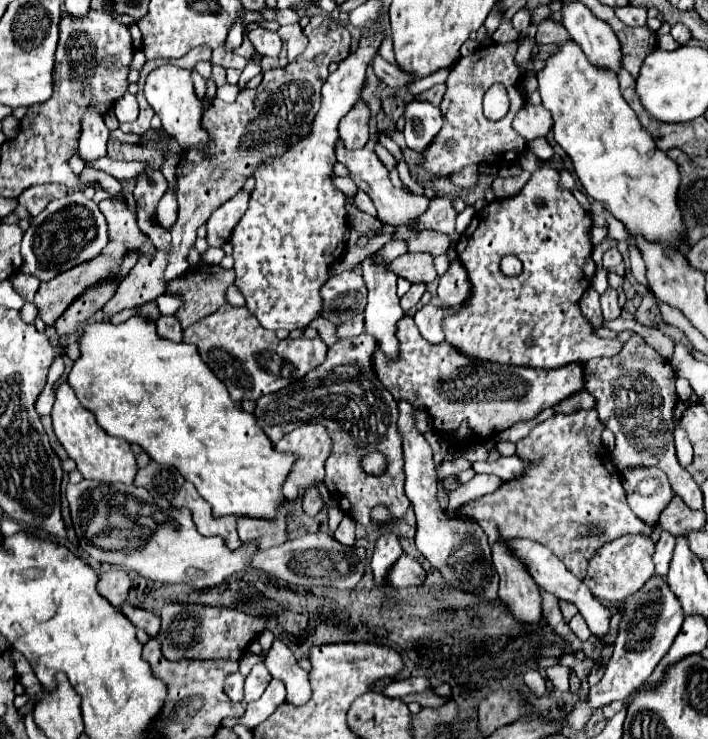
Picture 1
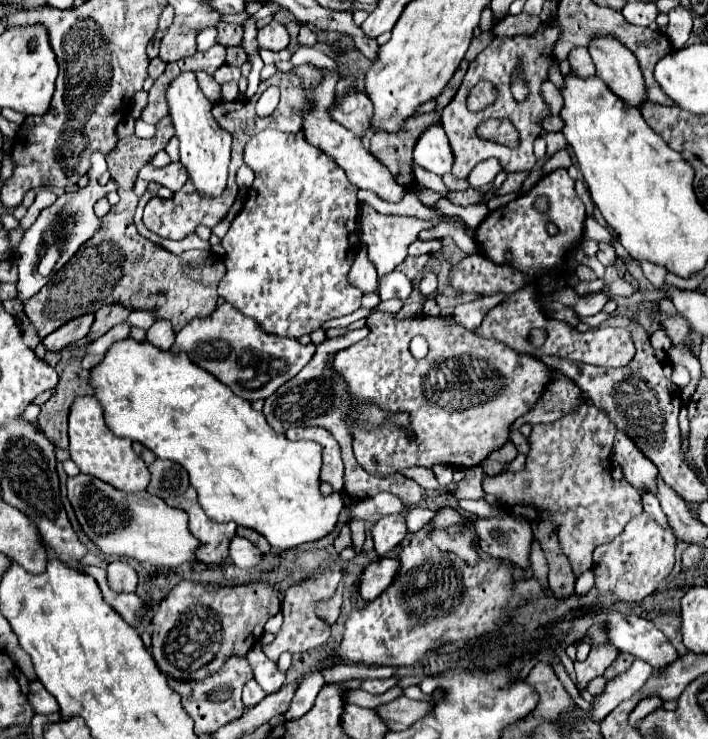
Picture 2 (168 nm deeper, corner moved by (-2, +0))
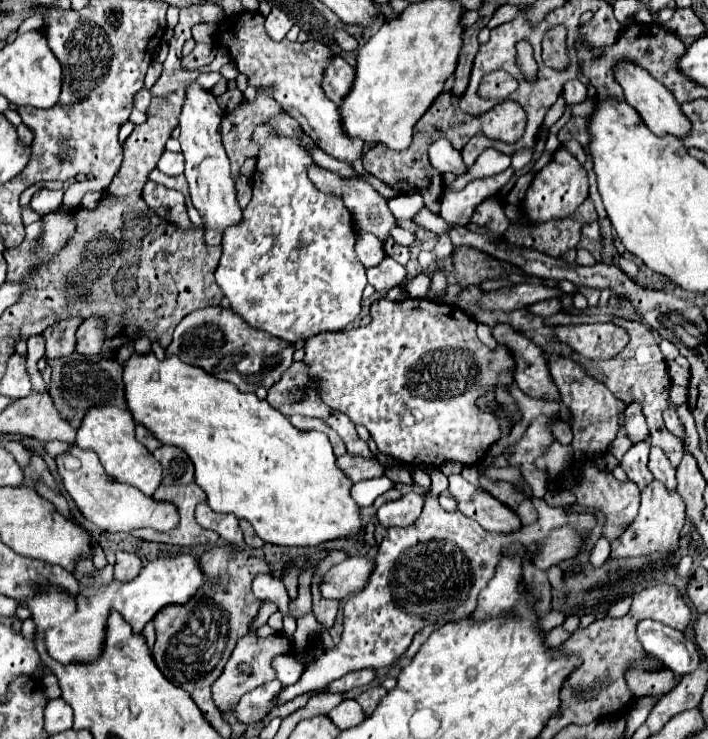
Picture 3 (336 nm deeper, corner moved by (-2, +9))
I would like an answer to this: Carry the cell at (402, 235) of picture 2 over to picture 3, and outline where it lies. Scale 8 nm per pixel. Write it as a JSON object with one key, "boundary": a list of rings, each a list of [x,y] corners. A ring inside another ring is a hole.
{"boundary":[[[311,166],[311,170],[307,170],[307,176],[311,178],[311,182],[327,192],[327,194],[335,194],[337,198],[343,200],[343,204],[347,206],[347,210],[351,210],[351,216],[355,218],[355,224],[357,224],[357,230],[359,232],[371,232],[375,234],[377,238],[385,240],[385,236],[389,236],[389,230],[395,226],[395,216],[389,212],[387,208],[387,200],[373,190],[373,186],[365,180],[351,180],[351,178],[345,178],[345,176],[339,176],[331,170],[325,170],[321,166]]]}

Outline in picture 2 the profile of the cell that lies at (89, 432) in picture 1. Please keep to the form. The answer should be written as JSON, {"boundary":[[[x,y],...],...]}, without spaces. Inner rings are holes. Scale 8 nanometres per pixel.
{"boundary":[[[77,397],[69,411],[69,453],[81,473],[89,473],[101,481],[107,481],[115,489],[125,493],[143,491],[149,483],[149,471],[143,459],[131,449],[131,439],[115,437],[105,421],[103,409],[95,397]]]}

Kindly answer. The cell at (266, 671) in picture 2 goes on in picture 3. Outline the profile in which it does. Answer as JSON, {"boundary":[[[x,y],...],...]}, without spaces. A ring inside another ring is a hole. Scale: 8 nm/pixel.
{"boundary":[[[285,654],[273,660],[273,668],[277,672],[277,680],[281,680],[285,686],[291,686],[299,680],[299,674],[303,674],[305,662],[301,662],[293,654]]]}

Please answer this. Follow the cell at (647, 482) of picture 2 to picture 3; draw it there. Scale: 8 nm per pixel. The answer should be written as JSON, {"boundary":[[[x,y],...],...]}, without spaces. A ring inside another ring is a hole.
{"boundary":[[[631,402],[627,406],[627,410],[625,410],[625,428],[627,428],[627,432],[629,432],[629,436],[631,436],[633,442],[641,442],[641,440],[649,438],[647,422],[643,418],[639,402]]]}

